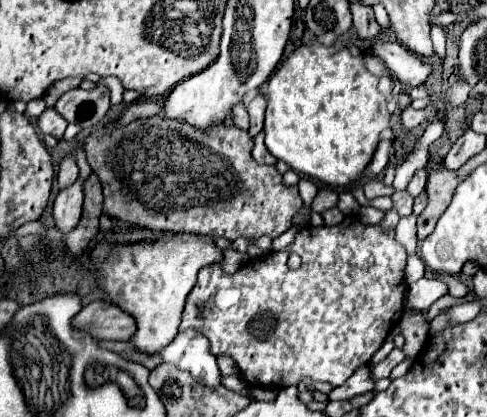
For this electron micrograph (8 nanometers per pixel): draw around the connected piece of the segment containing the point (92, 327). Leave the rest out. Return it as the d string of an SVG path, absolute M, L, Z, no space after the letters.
M91 302L71 320L77 330L91 334L95 340L129 340L135 332L135 320L111 302Z

